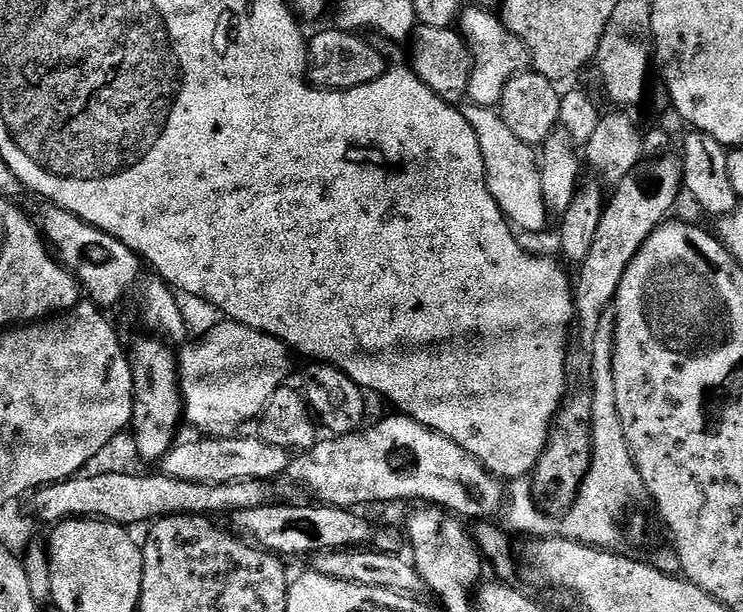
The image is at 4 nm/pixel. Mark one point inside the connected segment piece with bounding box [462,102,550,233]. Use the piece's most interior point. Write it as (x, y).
(512, 169)

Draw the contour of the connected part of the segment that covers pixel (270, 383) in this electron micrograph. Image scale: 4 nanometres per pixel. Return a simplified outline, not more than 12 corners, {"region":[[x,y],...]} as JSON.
{"region":[[221,319],[178,352],[183,415],[208,438],[255,421],[290,349]]}

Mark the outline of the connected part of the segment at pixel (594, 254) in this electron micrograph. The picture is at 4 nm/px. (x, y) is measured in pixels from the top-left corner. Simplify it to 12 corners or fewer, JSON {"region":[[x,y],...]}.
{"region":[[639,163],[603,205],[574,280],[591,345],[634,254],[673,215],[684,165]]}

